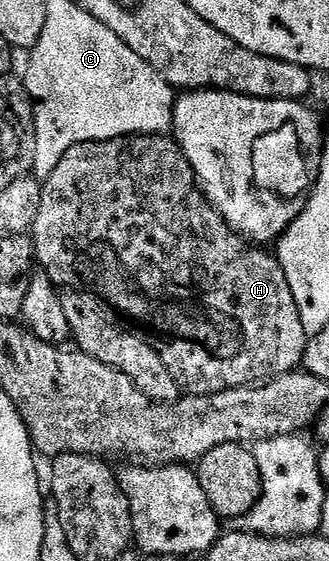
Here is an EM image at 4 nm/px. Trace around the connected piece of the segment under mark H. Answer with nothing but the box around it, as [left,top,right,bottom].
[31,135,307,396]

